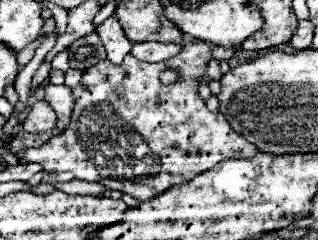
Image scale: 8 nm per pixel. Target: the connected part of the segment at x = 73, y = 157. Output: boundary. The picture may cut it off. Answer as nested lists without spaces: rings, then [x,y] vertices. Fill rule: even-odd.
[[[194,40],[184,44],[174,58],[168,58],[158,64],[142,62],[132,54],[128,54],[120,66],[112,64],[108,58],[100,60],[96,66],[84,72],[80,84],[72,90],[74,108],[66,132],[52,136],[40,148],[26,148],[16,156],[42,164],[44,170],[50,174],[72,172],[78,180],[98,182],[110,190],[130,194],[140,202],[156,198],[170,186],[192,180],[194,176],[210,170],[222,160],[252,158],[258,148],[244,140],[240,134],[236,134],[220,112],[210,112],[206,108],[206,102],[198,94],[198,82],[206,76],[206,66],[212,58],[212,48],[214,44],[208,44],[206,40]],[[168,68],[176,70],[182,78],[176,84],[164,86],[158,76],[162,70]]]

